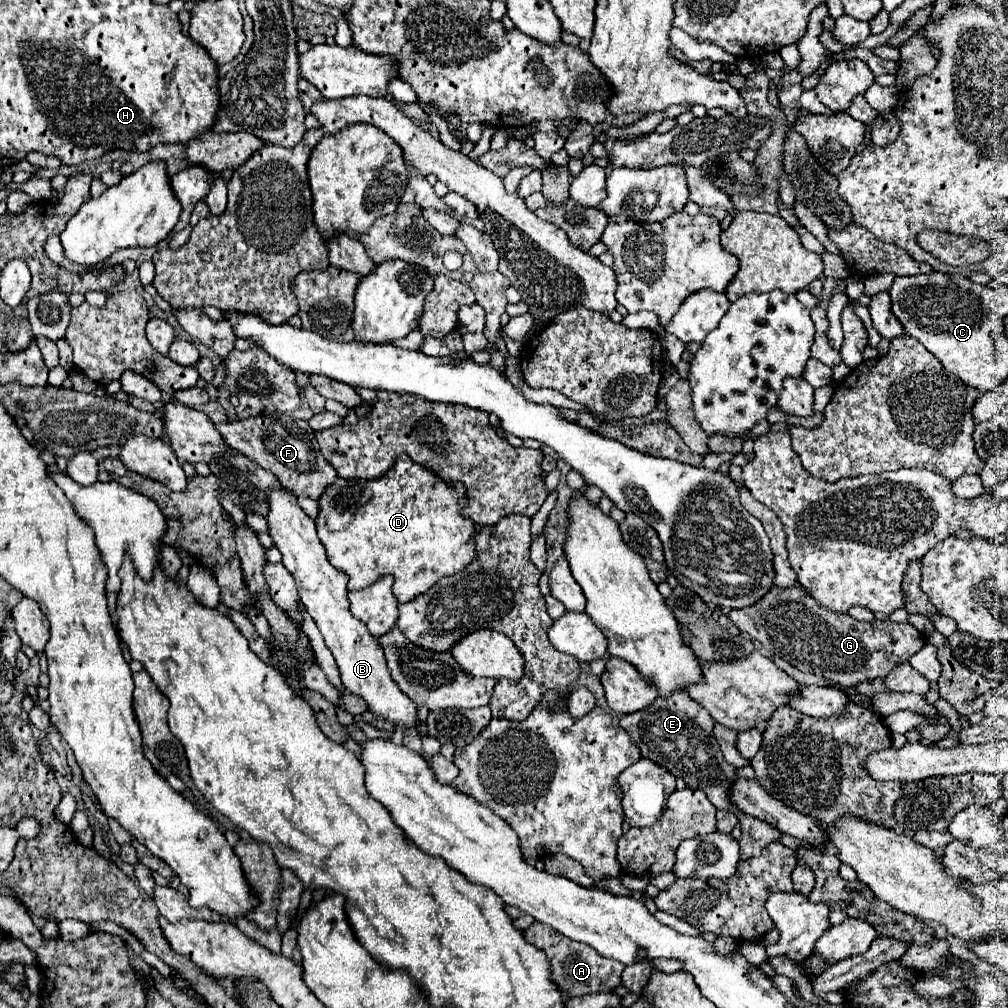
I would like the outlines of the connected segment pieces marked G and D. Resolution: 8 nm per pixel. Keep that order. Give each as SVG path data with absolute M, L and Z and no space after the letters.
M772 586L760 602L732 610L730 620L740 628L740 632L756 638L762 646L778 654L784 660L794 660L796 668L802 672L812 672L824 676L840 686L854 686L862 680L884 678L896 666L910 660L924 646L922 634L908 622L872 620L860 622L850 614L834 612L820 602L816 602L804 588Z
M404 454L398 456L396 464L384 476L374 478L374 480L348 480L348 478L338 476L324 490L324 496L320 496L318 516L316 516L318 536L320 536L322 544L326 546L328 560L338 570L348 574L348 578L350 578L348 590L354 590L348 594L350 610L352 610L354 618L362 620L368 626L368 630L374 638L386 634L396 624L398 602L414 600L422 592L430 590L440 578L460 572L476 558L476 550L474 550L474 542L472 542L476 526L472 524L470 518L466 518L462 514L464 502L460 502L460 500L464 500L464 498L460 498L460 496L464 496L462 486L454 484L454 488L452 488L452 486L444 484L428 468L412 462Z

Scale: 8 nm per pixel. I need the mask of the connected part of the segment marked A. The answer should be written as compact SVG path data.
M540 922L530 924L522 934L530 944L540 948L548 956L552 982L566 996L584 996L588 992L612 992L616 986L620 986L620 974L624 970L624 964L600 956L592 946L568 940L566 936L560 936L560 932L556 932L554 928L548 928Z

